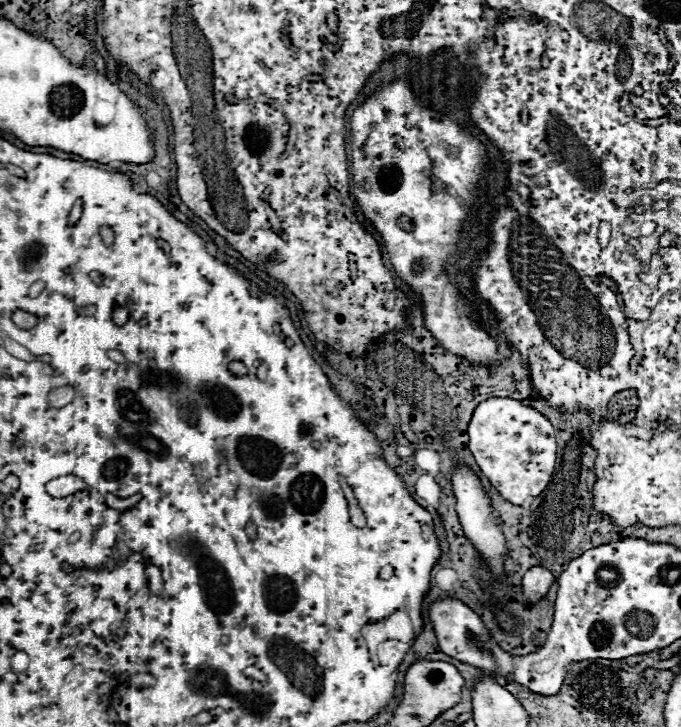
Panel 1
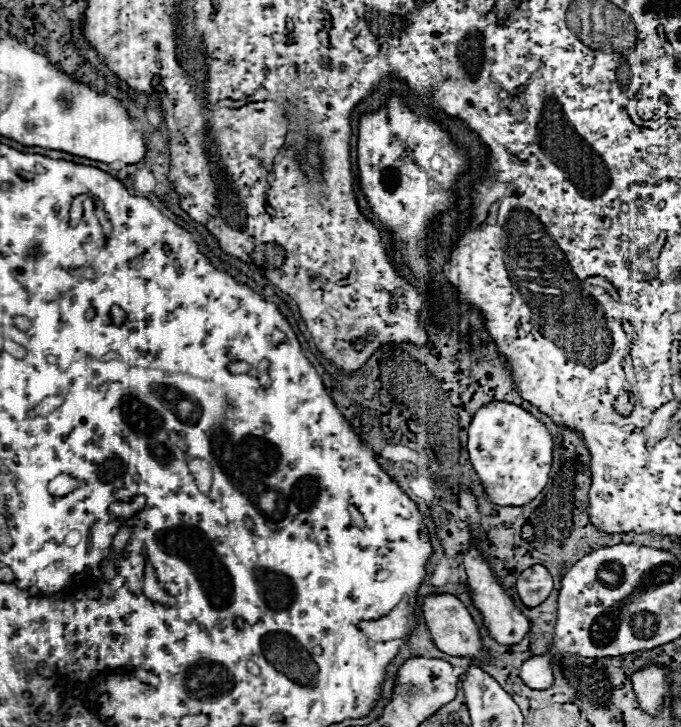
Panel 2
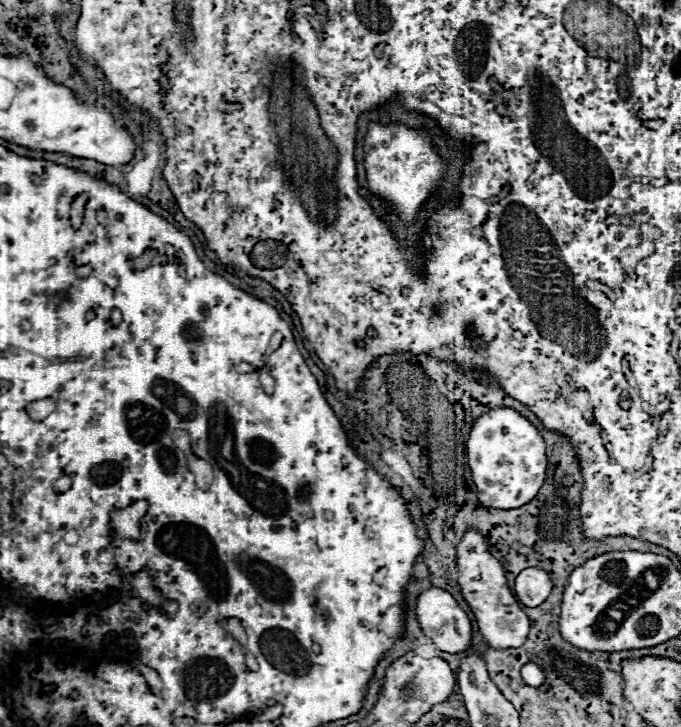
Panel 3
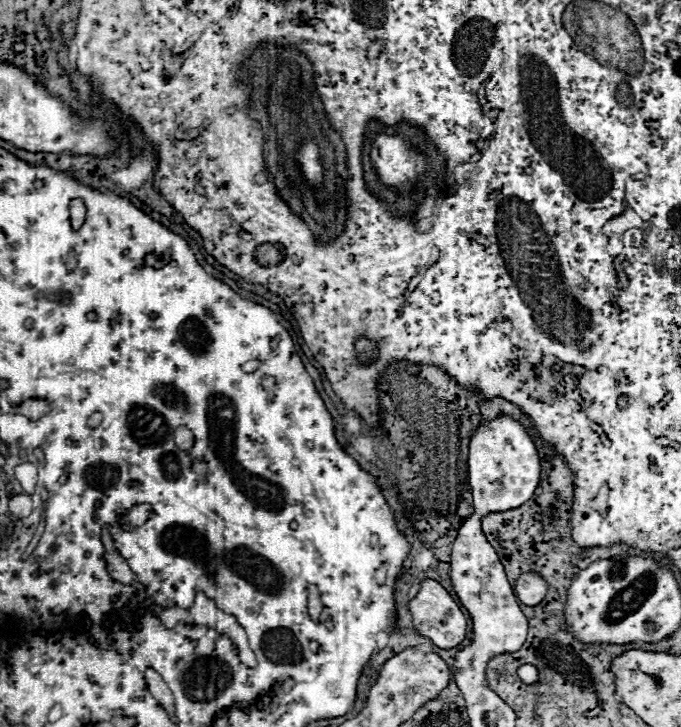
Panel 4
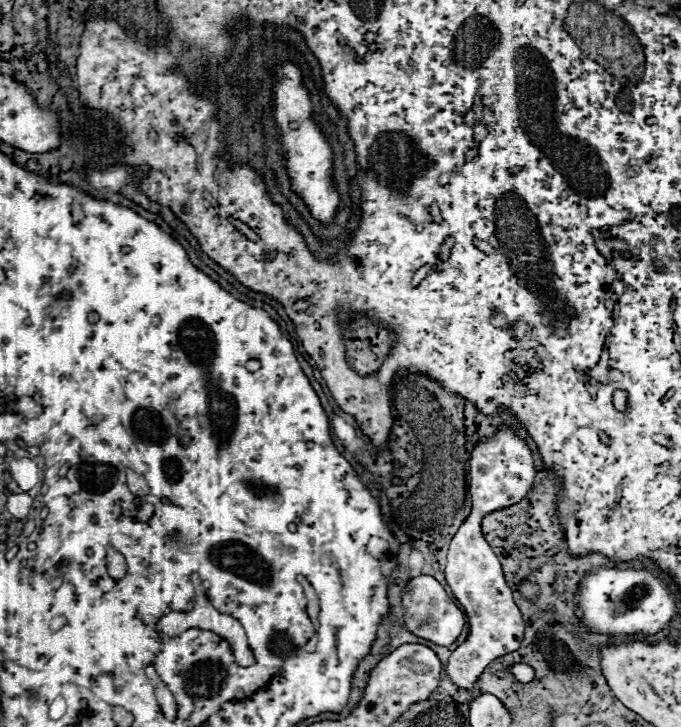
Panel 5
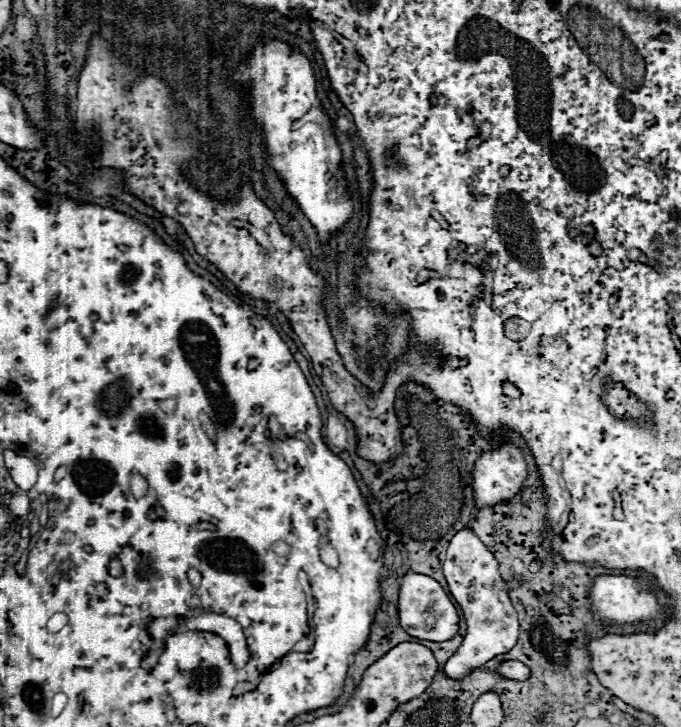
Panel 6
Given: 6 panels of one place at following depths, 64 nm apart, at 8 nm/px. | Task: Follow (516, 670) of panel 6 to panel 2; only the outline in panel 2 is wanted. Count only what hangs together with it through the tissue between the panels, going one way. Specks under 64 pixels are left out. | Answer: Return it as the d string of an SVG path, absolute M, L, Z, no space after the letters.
M548 654L528 658L520 668L520 678L526 686L530 686L534 690L550 688L554 682L554 676L552 676L552 666L548 660Z

